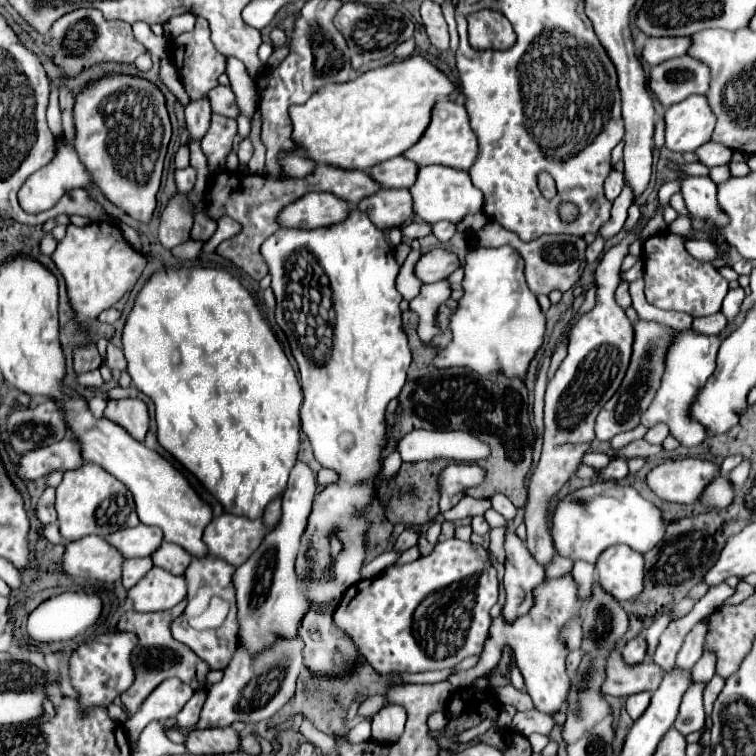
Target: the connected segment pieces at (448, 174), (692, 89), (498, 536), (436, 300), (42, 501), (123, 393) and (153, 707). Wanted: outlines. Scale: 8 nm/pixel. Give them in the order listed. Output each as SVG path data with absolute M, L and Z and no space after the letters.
M426 165L418 169L418 179L414 187L408 189L412 195L412 211L416 217L428 223L436 221L452 221L458 223L462 217L476 213L482 209L482 193L472 185L470 175L466 171L458 171L452 167L442 167L442 165Z
M688 55L654 65L648 75L648 89L654 91L656 99L664 107L684 101L690 95L704 95L708 91L708 83L710 71L706 65Z
M504 527L490 531L490 553L502 563L504 561Z
M442 279L438 283L422 285L422 291L416 299L410 301L410 309L418 313L420 323L418 323L418 333L426 339L430 339L436 333L436 313L438 307L450 297L452 289L448 279Z
M48 487L44 493L42 493L42 497L38 499L38 503L36 503L36 519L38 521L42 521L44 525L48 525L48 523L56 523L56 509L54 509L54 489L52 487Z
M116 385L114 389L108 391L108 397L138 397L138 399L142 399L142 401L148 405L150 415L154 413L154 405L152 405L152 401L150 401L144 393L140 393L134 385L130 385L130 387L120 387L120 385Z
M166 679L162 681L142 703L140 711L128 719L126 723L126 733L130 743L134 743L140 735L140 731L150 723L150 721L164 721L170 717L176 717L178 711L182 711L184 703L194 695L192 687L182 683L180 679Z

